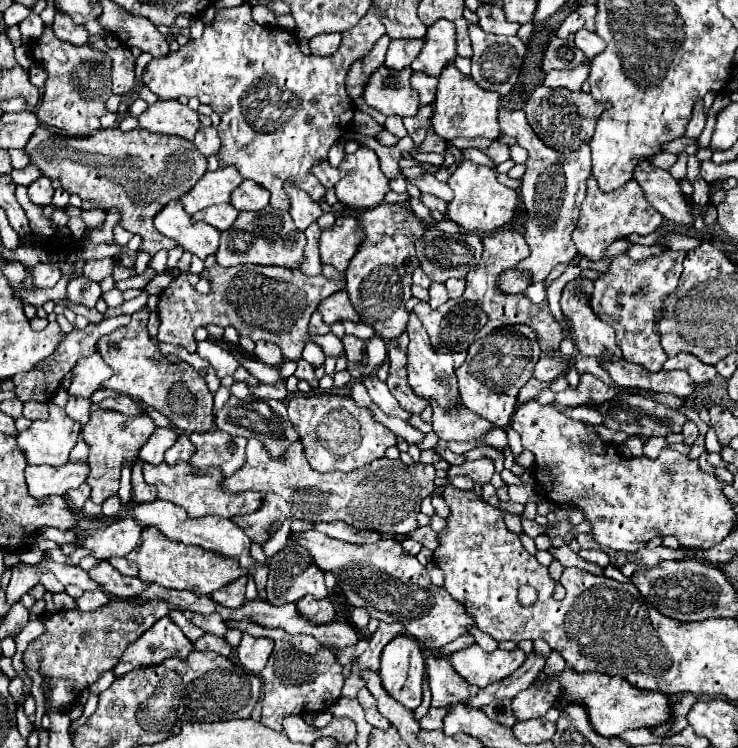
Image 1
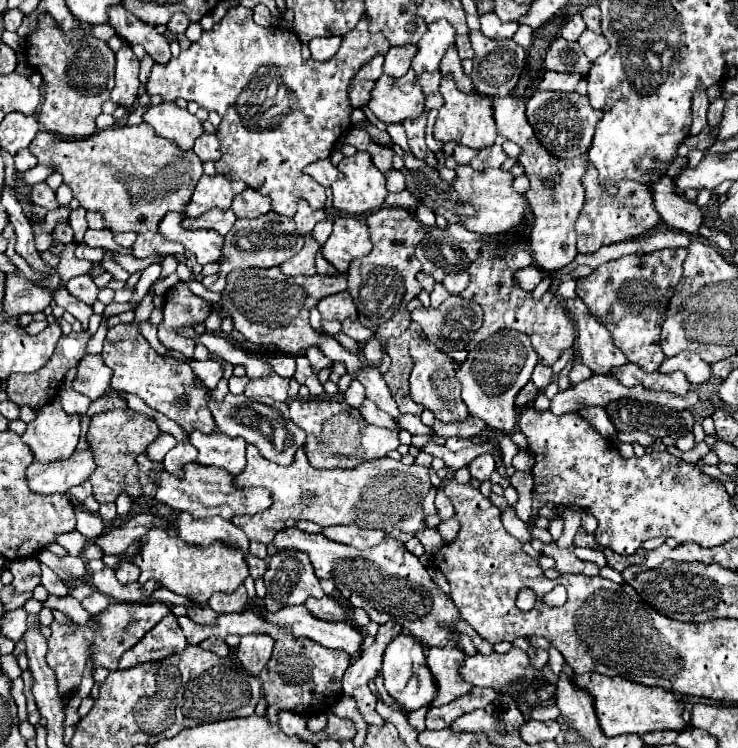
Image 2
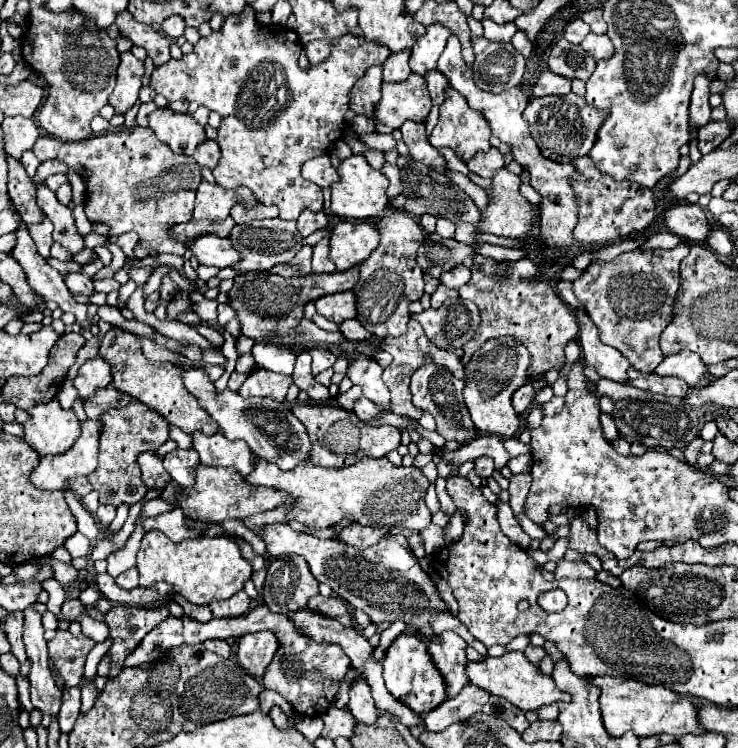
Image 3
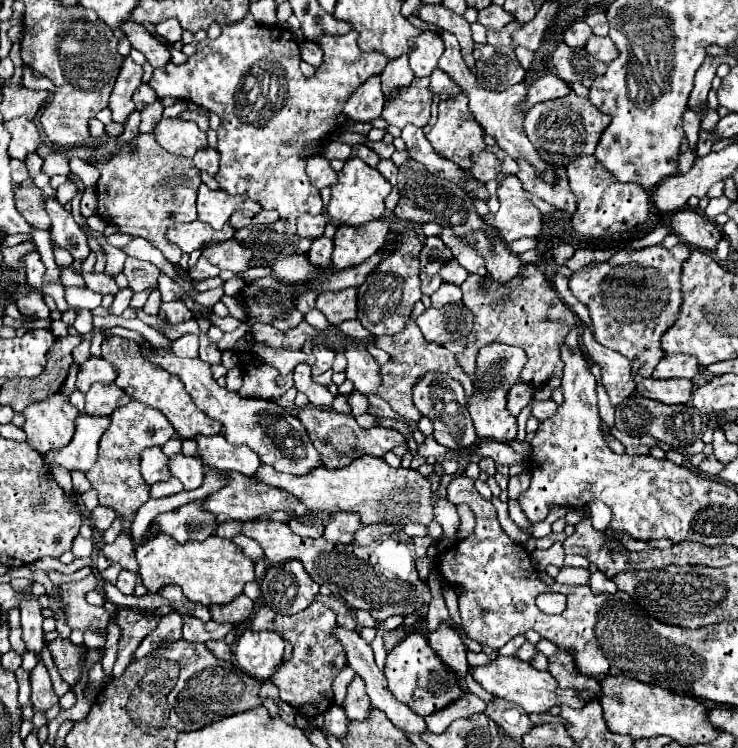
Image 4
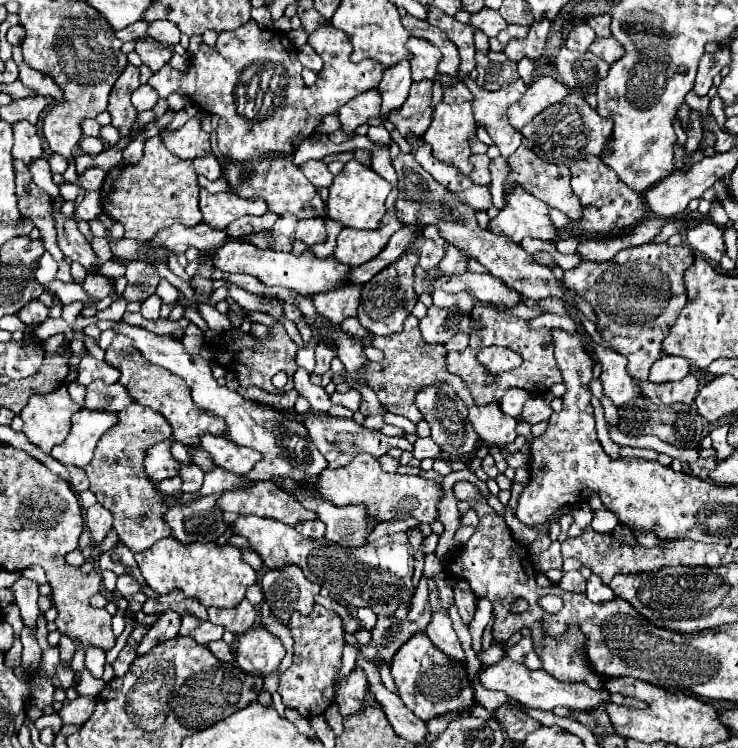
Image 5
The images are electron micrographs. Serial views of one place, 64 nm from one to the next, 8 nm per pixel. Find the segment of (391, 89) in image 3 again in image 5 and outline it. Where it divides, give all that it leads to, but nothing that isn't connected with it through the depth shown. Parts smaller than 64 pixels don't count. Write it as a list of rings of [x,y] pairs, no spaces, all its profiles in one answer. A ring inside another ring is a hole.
[[[420,80],[412,84],[412,90],[408,94],[408,100],[404,102],[404,108],[400,112],[394,112],[388,116],[388,120],[402,132],[412,132],[416,136],[422,136],[432,120],[432,80]]]

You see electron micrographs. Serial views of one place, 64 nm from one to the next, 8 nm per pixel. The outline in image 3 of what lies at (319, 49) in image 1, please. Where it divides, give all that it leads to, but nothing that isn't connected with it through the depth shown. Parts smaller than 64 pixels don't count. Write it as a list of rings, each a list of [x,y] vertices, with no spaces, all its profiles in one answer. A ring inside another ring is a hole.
[[[312,40],[304,48],[306,48],[306,56],[308,56],[310,64],[320,64],[322,60],[326,60],[330,56],[332,40]]]

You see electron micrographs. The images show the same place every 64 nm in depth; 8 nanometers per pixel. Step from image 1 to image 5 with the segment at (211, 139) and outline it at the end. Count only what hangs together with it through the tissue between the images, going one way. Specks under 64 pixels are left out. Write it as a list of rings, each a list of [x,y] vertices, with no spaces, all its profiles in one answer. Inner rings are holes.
[[[208,154],[208,156],[198,156],[196,162],[194,162],[194,168],[198,174],[204,174],[208,180],[218,180],[220,174],[222,174],[222,168],[220,168],[220,162],[216,160],[214,154]]]

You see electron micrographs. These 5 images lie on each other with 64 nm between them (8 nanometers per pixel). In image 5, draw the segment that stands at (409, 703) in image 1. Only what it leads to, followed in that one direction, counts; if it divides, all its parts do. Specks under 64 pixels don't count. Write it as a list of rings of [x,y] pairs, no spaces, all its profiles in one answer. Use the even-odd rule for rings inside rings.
[[[418,632],[412,640],[400,646],[400,652],[396,652],[390,662],[390,674],[400,700],[424,722],[452,710],[466,710],[474,704],[474,690],[468,682],[464,666],[434,648],[424,632]]]

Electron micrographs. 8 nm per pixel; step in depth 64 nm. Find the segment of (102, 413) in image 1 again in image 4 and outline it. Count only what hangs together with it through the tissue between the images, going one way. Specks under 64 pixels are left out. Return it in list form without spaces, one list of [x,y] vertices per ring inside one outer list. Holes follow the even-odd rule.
[[[132,400],[128,406],[116,408],[110,414],[110,426],[100,440],[98,462],[92,470],[86,472],[92,488],[98,492],[98,500],[102,506],[110,506],[116,514],[124,514],[124,530],[130,530],[130,522],[136,510],[148,500],[150,486],[144,482],[140,474],[140,452],[150,446],[164,446],[174,436],[172,424],[160,410],[154,410],[138,400]]]

